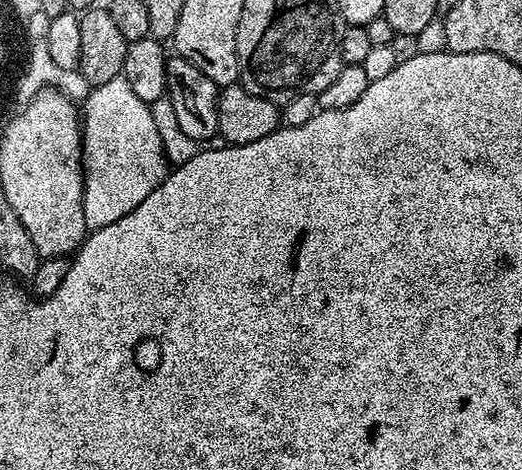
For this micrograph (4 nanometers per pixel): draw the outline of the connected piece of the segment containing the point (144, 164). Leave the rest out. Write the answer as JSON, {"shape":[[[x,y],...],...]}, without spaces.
{"shape":[[[124,77],[107,81],[92,88],[83,102],[83,122],[81,124],[81,149],[83,152],[83,174],[85,192],[81,198],[85,226],[90,232],[103,229],[103,225],[115,225],[119,217],[127,217],[165,180],[171,170],[170,162],[165,158],[164,147],[155,129],[151,117],[150,104],[139,101],[139,97],[127,85]]]}

